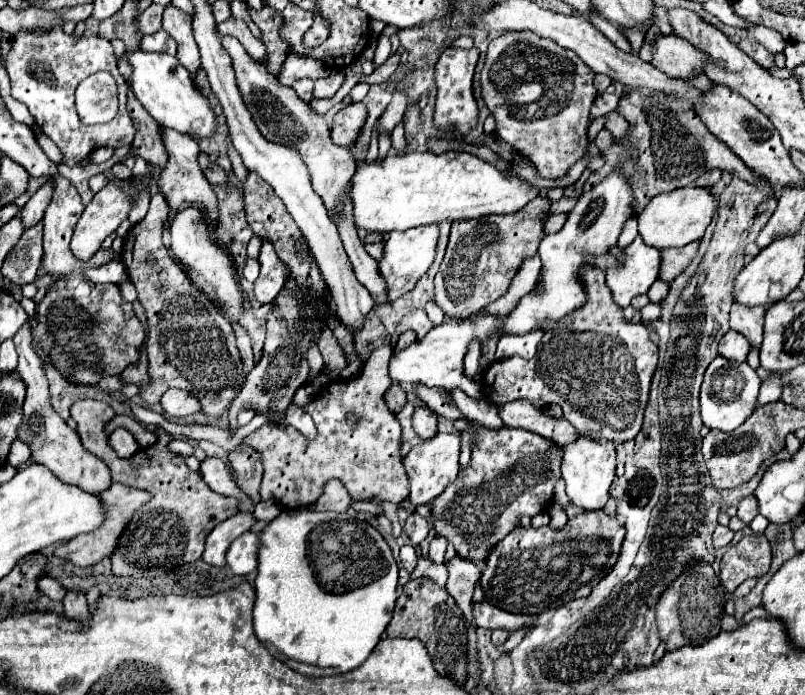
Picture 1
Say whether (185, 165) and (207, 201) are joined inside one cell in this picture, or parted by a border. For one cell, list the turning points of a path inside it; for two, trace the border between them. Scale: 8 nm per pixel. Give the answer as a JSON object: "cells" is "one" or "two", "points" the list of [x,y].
{"cells":"one","points":[[195,175]]}

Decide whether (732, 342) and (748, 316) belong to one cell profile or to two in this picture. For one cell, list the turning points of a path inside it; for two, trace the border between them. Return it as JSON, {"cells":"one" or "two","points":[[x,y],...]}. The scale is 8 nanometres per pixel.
{"cells":"two","points":[[731,330],[737,331],[738,333],[744,335],[744,337],[746,337],[746,339],[748,339],[748,341],[750,342],[751,346]]}

